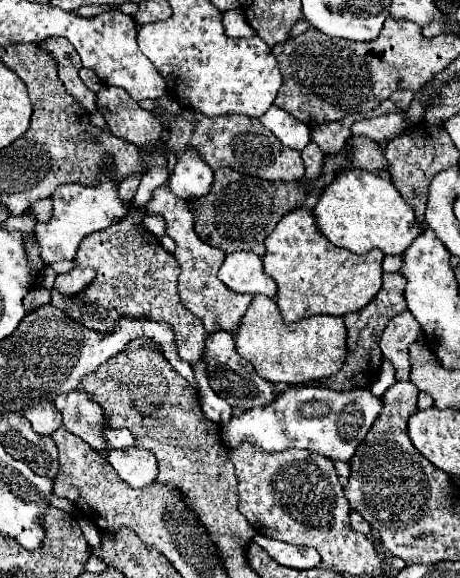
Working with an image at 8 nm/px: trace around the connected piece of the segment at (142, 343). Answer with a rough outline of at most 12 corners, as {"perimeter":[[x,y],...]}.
{"perimeter":[[147,337],[129,341],[125,349],[151,349],[163,355],[163,349]]}

